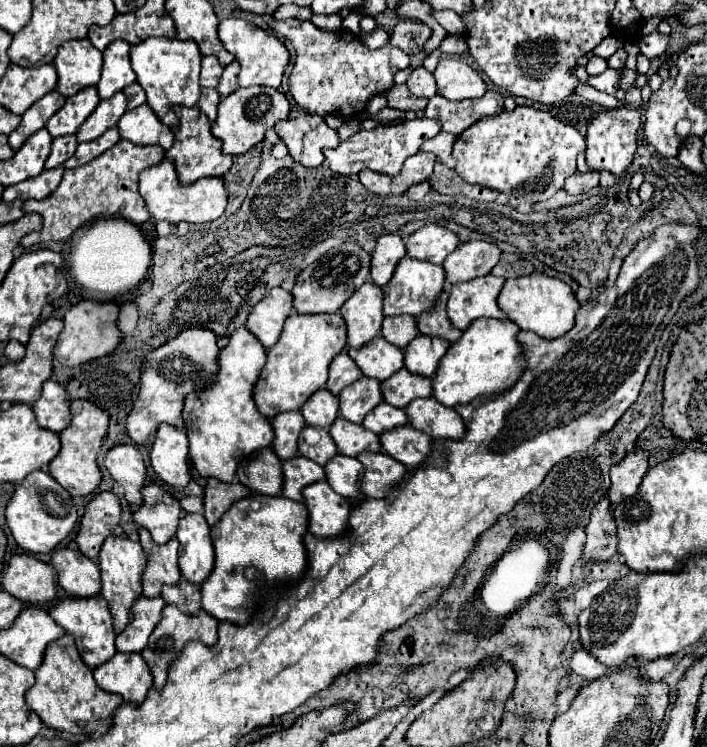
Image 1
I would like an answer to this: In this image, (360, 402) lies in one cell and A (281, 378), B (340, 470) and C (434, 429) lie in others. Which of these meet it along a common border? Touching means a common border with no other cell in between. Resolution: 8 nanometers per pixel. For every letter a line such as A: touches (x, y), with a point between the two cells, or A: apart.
A: apart
B: apart
C: apart

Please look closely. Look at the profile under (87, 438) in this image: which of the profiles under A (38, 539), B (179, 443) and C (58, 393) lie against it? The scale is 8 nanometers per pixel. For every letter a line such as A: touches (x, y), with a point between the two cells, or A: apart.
A: touches (59, 483)
B: apart
C: touches (71, 419)

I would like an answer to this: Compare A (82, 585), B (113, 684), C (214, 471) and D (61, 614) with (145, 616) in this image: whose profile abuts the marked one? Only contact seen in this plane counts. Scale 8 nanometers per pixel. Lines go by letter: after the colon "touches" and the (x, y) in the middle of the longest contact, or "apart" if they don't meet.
A: apart
B: touches (128, 653)
C: apart
D: touches (114, 643)

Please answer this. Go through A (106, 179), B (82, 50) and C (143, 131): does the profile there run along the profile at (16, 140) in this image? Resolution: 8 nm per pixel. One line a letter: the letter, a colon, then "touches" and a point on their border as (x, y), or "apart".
A: apart
B: touches (60, 92)
C: apart

